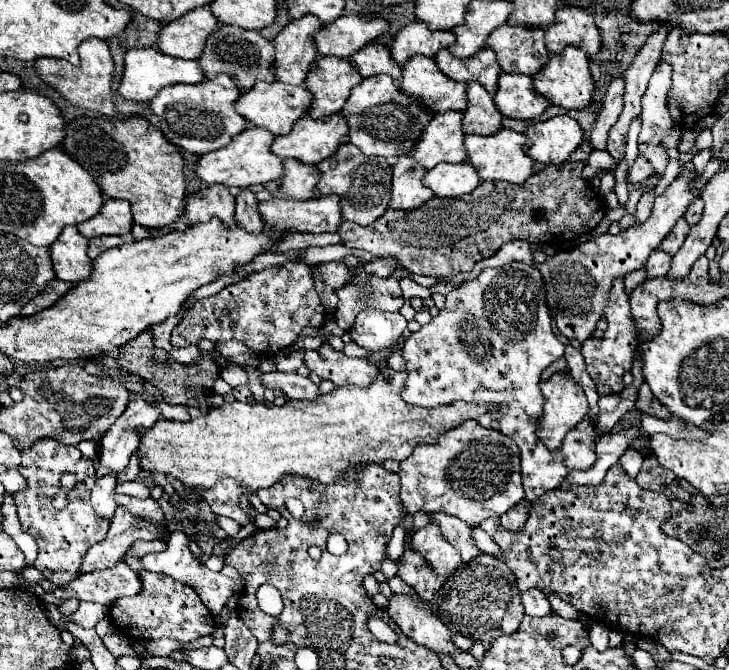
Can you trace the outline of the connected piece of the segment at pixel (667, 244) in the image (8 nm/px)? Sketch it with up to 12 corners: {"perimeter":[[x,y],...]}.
{"perimeter":[[683,217],[661,241],[665,253],[675,255],[681,249],[689,225]]}

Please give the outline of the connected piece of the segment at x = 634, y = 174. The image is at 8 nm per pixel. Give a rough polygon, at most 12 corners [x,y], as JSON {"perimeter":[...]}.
{"perimeter":[[643,155],[629,171],[629,183],[641,183],[655,173]]}

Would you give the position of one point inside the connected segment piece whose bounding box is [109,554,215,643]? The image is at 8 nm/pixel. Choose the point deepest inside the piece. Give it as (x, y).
(164, 607)

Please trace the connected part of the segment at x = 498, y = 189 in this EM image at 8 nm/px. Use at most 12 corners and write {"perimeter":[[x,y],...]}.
{"perimeter":[[583,163],[525,185],[483,181],[341,243],[415,275],[471,271],[511,239],[555,245],[595,229],[607,201]]}

